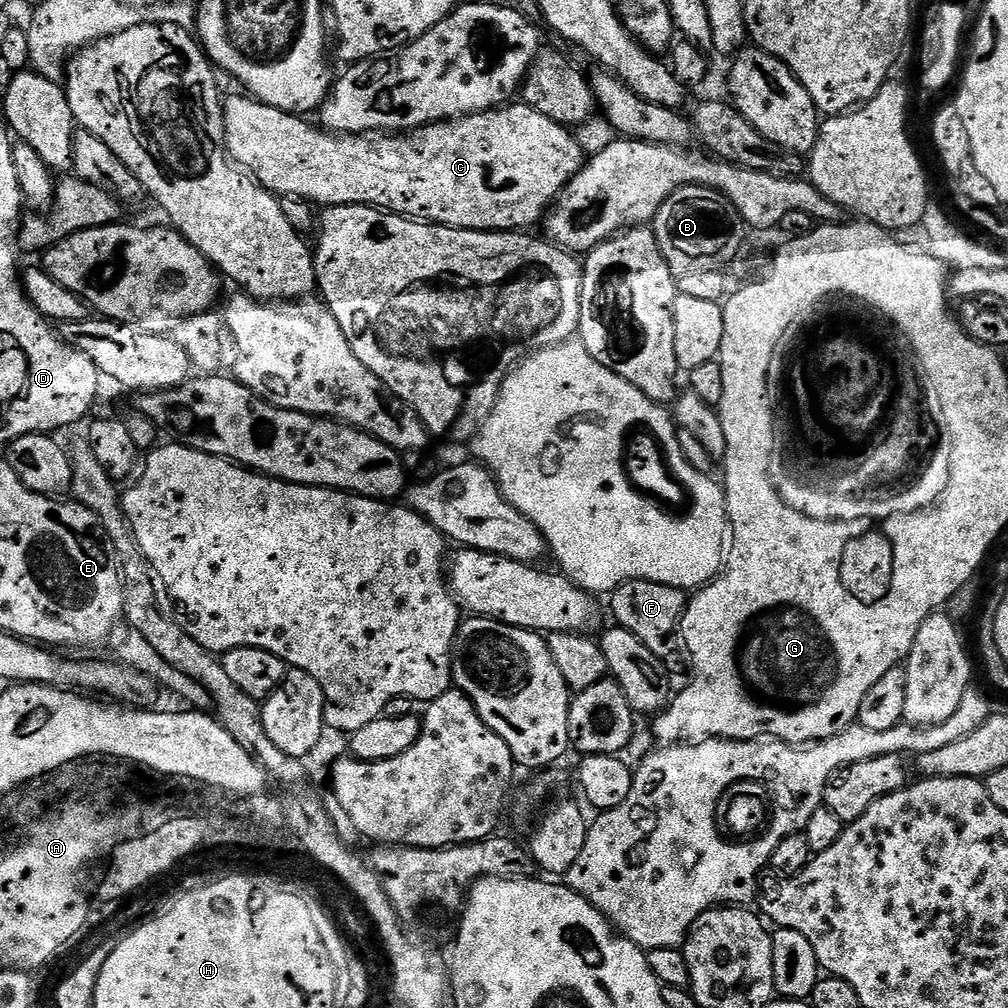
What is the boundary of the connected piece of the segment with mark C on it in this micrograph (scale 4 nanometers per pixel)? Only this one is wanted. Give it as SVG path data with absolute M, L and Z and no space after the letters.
M247 94L232 96L223 101L224 105L224 136L228 140L228 155L236 159L236 163L251 174L267 192L277 198L295 196L313 206L350 206L361 204L367 208L379 208L386 212L395 212L398 216L407 216L409 220L419 220L425 224L441 224L447 228L465 228L475 232L506 232L509 230L528 230L531 224L539 225L546 213L555 204L560 191L570 183L586 163L586 153L580 141L572 136L567 127L550 118L546 114L538 114L528 104L509 102L499 108L487 108L484 112L473 112L471 116L457 116L455 120L440 120L436 124L427 124L421 128L413 128L407 134L333 134L327 130L317 130L307 124L307 119L291 112L283 112L274 106L264 104Z

